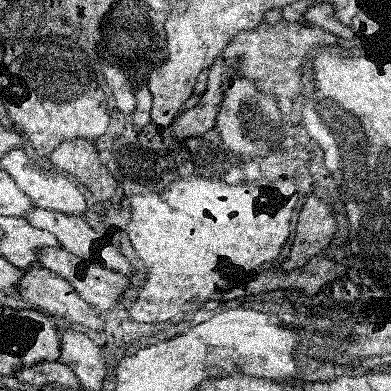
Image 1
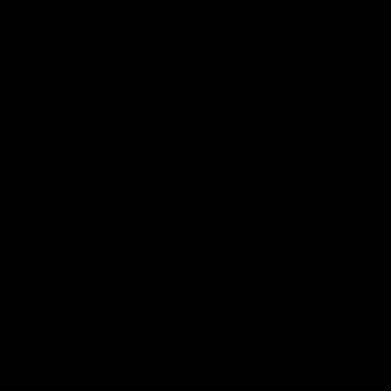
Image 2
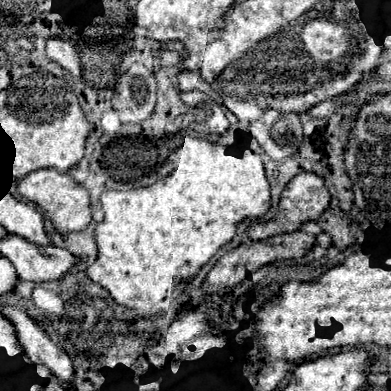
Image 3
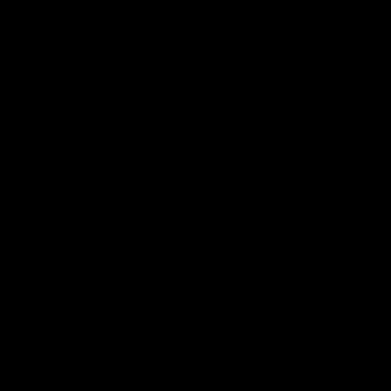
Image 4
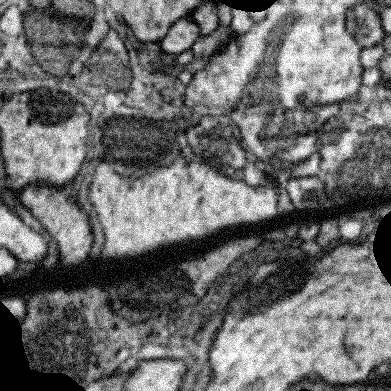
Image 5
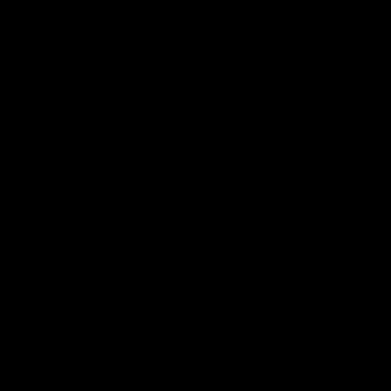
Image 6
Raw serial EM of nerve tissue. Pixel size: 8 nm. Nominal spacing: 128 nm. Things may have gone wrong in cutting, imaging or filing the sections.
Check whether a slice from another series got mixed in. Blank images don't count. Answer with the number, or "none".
none

